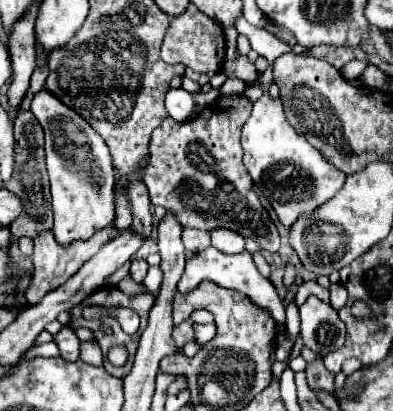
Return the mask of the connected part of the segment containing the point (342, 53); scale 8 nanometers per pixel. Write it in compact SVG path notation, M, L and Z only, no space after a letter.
M317 46L317 48L311 48L307 54L327 60L337 70L343 64L347 64L349 60L367 60L367 54L361 48L325 48L325 46Z

